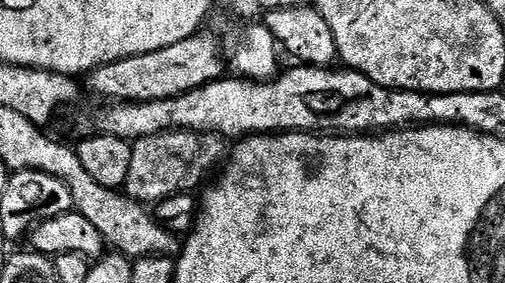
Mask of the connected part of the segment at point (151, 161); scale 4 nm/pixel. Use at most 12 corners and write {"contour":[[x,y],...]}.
{"contour":[[167,131],[132,143],[122,190],[145,205],[221,166],[221,136]]}

